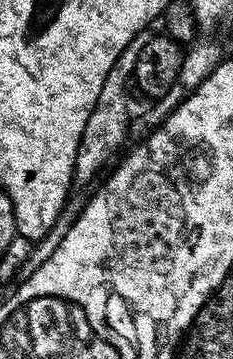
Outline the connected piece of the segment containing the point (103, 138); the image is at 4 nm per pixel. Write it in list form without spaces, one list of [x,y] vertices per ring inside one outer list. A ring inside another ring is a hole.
[[[138,35],[135,39],[131,39],[131,43],[127,43],[123,55],[119,55],[119,59],[115,59],[115,67],[111,67],[111,75],[107,75],[107,79],[103,83],[103,91],[99,91],[99,99],[87,119],[87,127],[83,129],[79,151],[75,159],[73,175],[78,182],[91,180],[100,171],[105,160],[112,155],[113,149],[123,144],[125,137],[130,136],[129,93],[125,88],[128,87],[129,81],[131,85],[133,69],[137,66],[139,51],[143,51],[145,42],[146,38]]]

